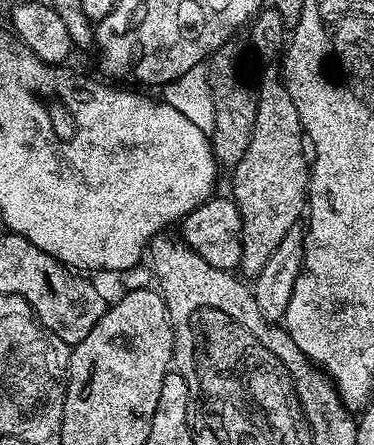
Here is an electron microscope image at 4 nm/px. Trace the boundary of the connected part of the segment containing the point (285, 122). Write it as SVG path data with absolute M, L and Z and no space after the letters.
M264 81L256 91L257 113L256 125L253 126L252 137L249 139L248 149L245 150L237 165L232 169L232 192L230 197L237 205L241 215L241 261L239 268L247 274L247 278L257 276L264 264L272 257L276 247L284 239L289 229L297 226L301 213L306 209L309 186L309 164L304 157L306 138L302 130L302 122L296 107L292 104L291 95L285 84L276 81Z

